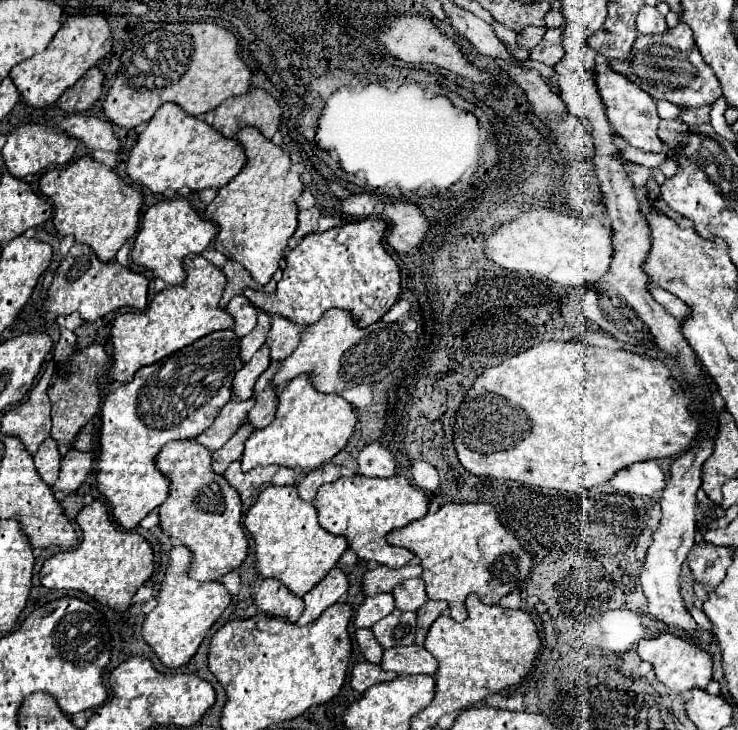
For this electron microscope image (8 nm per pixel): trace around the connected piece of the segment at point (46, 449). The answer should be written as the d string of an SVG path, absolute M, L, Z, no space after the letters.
M46 439L46 443L42 443L42 447L38 447L38 451L32 457L34 457L34 467L38 475L46 485L52 487L54 479L58 479L58 463L60 463L56 443L52 439Z

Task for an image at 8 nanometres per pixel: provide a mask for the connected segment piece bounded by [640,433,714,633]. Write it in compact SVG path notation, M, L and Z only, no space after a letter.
M708 433L708 437L696 441L686 453L678 455L676 461L670 467L670 479L666 483L666 489L662 491L660 507L662 507L662 521L656 533L652 535L652 545L648 547L644 571L640 575L640 585L642 593L648 599L648 609L650 615L670 627L676 627L680 631L696 631L696 621L688 613L678 579L680 579L680 567L686 561L688 551L694 545L694 535L696 535L696 491L700 489L700 475L702 475L702 465L704 461L712 455L714 451L714 433Z

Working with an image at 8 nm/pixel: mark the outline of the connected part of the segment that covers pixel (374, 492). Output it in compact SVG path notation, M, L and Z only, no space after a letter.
M352 475L338 479L338 483L324 483L322 487L318 487L314 507L318 511L320 527L330 531L332 535L342 535L348 541L348 547L354 549L358 559L376 561L380 565L396 569L406 565L414 557L414 553L404 547L388 545L384 537L388 531L402 529L408 523L424 517L428 511L428 499L402 475L394 475L388 479L368 479L362 475Z

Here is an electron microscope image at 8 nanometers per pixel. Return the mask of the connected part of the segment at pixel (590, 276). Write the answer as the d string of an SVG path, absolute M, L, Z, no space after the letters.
M532 207L484 237L482 249L490 261L510 271L526 271L560 285L592 285L610 267L612 229L604 227L598 217L562 215L546 207Z

